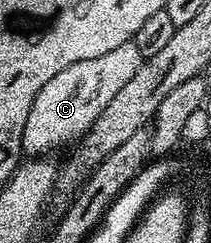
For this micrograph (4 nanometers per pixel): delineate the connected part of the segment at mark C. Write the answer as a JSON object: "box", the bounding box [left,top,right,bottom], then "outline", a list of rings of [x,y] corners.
{"box":[21,41,142,156],"outline":[[[131,41],[111,48],[111,52],[103,52],[103,56],[95,56],[95,60],[79,60],[79,64],[63,68],[63,72],[43,84],[39,96],[35,96],[35,104],[31,104],[31,112],[27,112],[27,124],[23,124],[21,137],[22,151],[29,156],[49,156],[52,150],[68,147],[80,139],[99,112],[119,93],[119,88],[139,72],[142,61],[139,48]]]}

